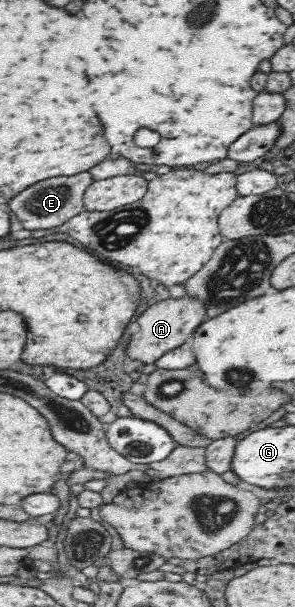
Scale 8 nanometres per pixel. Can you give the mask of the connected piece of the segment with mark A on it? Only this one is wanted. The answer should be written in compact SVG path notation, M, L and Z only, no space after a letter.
M186 296L180 300L169 298L151 306L136 320L139 324L139 332L132 335L129 344L127 344L125 355L144 365L155 364L167 352L190 342L192 334L203 322L205 309L201 307L201 304L203 303Z

